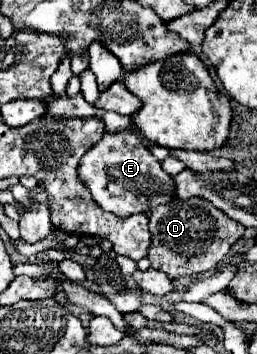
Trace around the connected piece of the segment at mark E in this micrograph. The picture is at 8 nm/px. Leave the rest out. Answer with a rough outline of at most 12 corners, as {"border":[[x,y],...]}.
{"border":[[105,134],[79,176],[103,210],[149,212],[175,196],[143,140]]}

